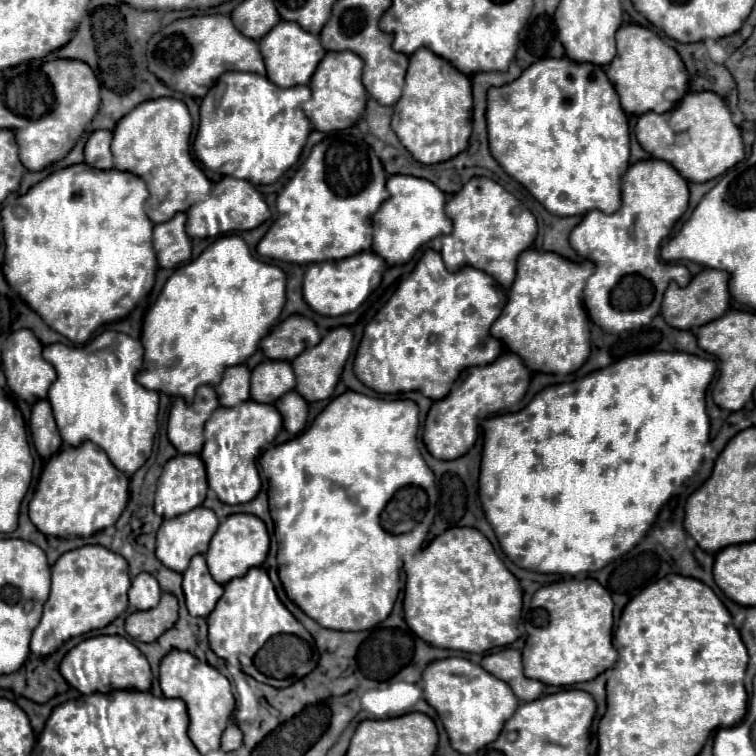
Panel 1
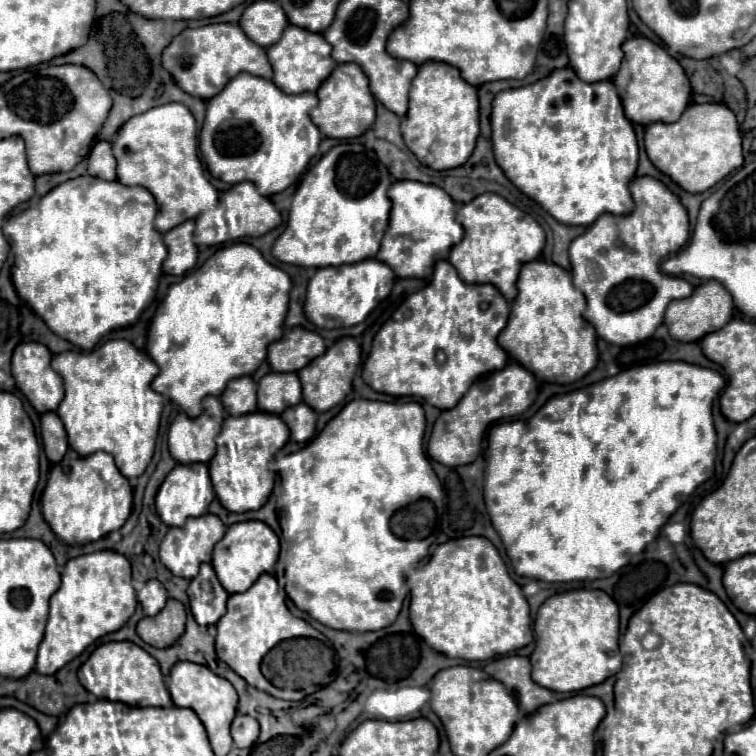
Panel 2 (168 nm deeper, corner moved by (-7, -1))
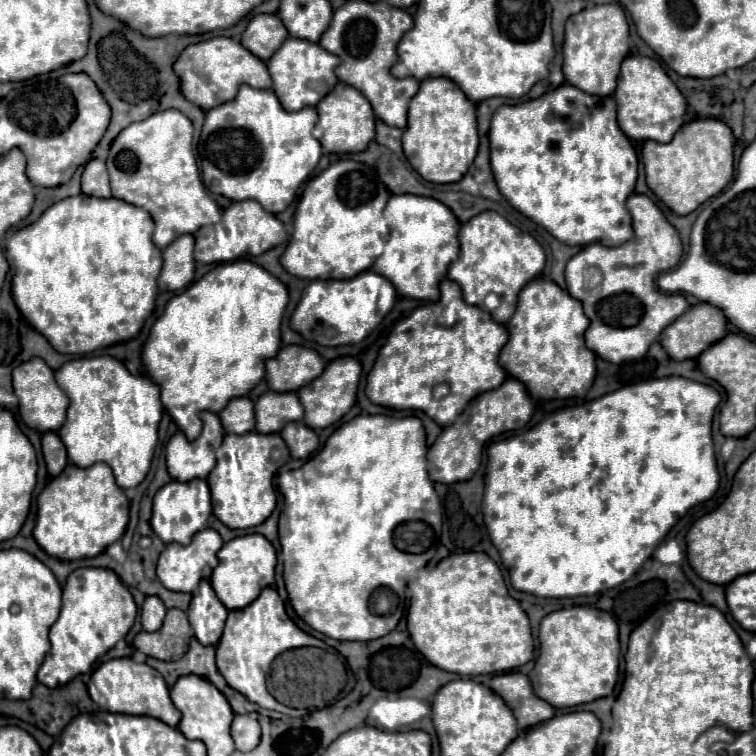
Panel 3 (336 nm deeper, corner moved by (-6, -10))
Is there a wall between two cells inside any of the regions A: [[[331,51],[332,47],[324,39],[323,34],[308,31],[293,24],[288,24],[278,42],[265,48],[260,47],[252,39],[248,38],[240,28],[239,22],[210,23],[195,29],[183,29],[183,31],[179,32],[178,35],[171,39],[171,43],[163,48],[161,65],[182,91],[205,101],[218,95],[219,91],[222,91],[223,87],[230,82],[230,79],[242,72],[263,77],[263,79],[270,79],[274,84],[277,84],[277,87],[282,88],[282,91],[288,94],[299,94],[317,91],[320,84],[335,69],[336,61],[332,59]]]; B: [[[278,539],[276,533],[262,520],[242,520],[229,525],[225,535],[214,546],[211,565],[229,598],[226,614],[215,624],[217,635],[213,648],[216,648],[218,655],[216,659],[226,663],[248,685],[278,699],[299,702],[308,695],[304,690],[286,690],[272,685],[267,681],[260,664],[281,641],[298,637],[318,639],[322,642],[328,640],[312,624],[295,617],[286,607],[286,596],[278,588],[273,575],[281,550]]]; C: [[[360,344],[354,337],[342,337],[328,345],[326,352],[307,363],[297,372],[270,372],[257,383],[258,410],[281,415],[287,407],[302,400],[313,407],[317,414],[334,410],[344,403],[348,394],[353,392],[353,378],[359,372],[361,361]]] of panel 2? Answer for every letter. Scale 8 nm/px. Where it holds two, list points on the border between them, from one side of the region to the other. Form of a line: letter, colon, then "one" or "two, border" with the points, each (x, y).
A: two, border (267, 48), (266, 58), (272, 69), (271, 79)
B: two, border (272, 574), (262, 573), (248, 589), (229, 595)
C: two, border (297, 372), (301, 386), (303, 399)

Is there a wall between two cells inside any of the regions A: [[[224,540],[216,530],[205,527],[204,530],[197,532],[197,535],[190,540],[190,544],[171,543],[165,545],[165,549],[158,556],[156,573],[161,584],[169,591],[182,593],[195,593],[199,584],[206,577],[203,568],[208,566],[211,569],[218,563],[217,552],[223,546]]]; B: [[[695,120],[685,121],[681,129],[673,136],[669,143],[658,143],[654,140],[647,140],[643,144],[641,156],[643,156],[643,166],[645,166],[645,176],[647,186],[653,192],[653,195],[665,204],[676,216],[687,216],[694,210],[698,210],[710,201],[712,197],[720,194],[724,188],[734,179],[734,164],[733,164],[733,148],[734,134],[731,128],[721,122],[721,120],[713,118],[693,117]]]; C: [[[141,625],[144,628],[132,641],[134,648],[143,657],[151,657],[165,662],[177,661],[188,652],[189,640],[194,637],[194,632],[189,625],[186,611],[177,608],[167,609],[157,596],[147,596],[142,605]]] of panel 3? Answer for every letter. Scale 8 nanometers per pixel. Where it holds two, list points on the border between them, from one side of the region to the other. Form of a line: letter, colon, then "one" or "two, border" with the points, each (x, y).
A: one
B: one
C: two, border (168, 609), (159, 629), (149, 632), (143, 630)

